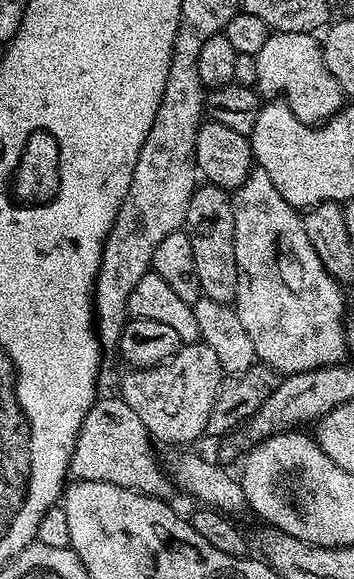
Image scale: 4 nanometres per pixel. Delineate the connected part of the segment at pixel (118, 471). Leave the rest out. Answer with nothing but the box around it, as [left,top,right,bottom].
[69,396,175,499]

